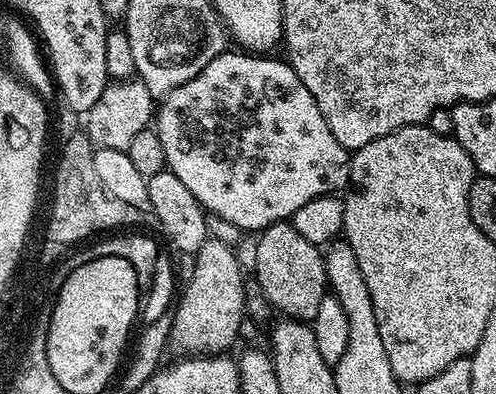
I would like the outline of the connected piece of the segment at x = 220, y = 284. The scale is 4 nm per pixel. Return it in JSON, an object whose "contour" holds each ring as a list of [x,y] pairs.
{"contour":[[[208,238],[197,254],[192,256],[191,263],[194,263],[194,267],[189,275],[189,284],[186,285],[185,292],[180,292],[171,311],[173,324],[169,342],[172,350],[182,351],[182,356],[200,357],[228,352],[228,347],[236,341],[237,334],[241,331],[241,323],[246,322],[246,276],[241,275],[241,263],[235,252],[237,251],[232,246],[223,241]]]}

